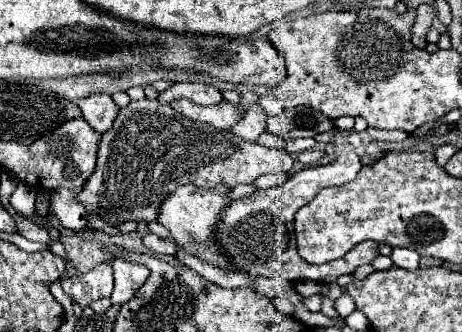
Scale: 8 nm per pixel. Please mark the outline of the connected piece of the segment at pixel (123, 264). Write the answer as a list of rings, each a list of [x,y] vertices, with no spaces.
[[[114,259],[112,269],[114,269],[114,291],[110,299],[112,303],[118,305],[126,303],[150,275],[150,269],[146,265],[132,263],[126,259]]]

